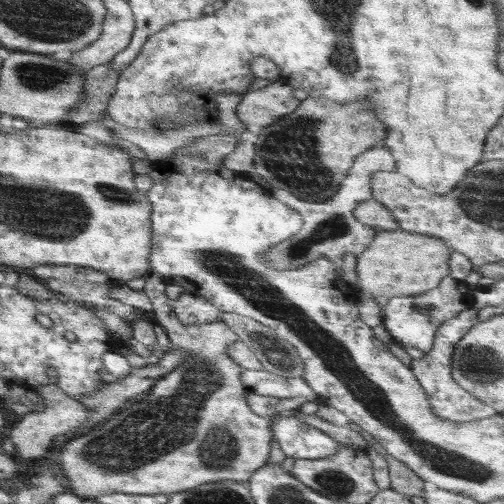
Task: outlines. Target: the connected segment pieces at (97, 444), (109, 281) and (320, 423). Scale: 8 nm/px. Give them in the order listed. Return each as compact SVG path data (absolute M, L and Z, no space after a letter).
M147 274L143 291L152 303L153 321L166 331L174 350L182 348L190 354L190 357L156 382L149 391L149 396L146 396L144 404L130 406L130 414L128 408L126 410L122 408L102 422L100 428L94 428L60 445L60 449L55 452L56 464L60 472L66 476L69 491L78 497L95 499L100 495L113 493L171 496L220 480L244 482L250 480L254 472L262 468L270 457L270 442L273 440L272 417L261 417L249 410L246 396L250 390L238 377L238 374L242 374L242 370L234 365L232 356L226 351L230 344L239 340L239 337L220 320L199 325L182 325L171 308L171 303L167 301L168 296L164 293L167 282L159 275Z
M46 263L31 267L28 273L42 283L46 289L49 289L51 292L64 294L72 301L80 300L80 302L88 302L92 306L98 306L108 310L108 312L117 314L126 321L131 321L132 319L136 319L136 317L140 317L140 319L148 318L147 313L138 310L136 306L128 306L124 302L118 302L118 300L110 298L110 289L122 284L122 282L99 270L78 265L49 265Z
M295 411L291 414L296 415L296 418L300 418L305 424L328 434L328 437L334 438L343 446L360 449L365 449L368 446L366 440L364 440L355 427L335 426L334 424L331 424L330 421L318 417L316 414L305 414L299 411Z

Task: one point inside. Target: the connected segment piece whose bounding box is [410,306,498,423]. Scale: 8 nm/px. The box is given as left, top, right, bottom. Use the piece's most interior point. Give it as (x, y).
(448, 400)

